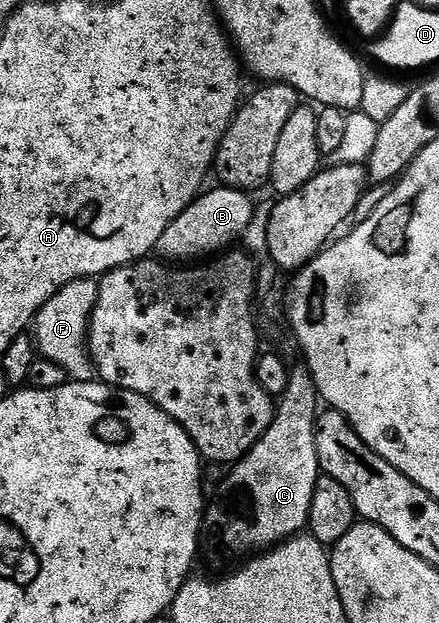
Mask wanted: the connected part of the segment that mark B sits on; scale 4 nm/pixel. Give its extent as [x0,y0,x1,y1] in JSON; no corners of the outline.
[157,185,255,261]

